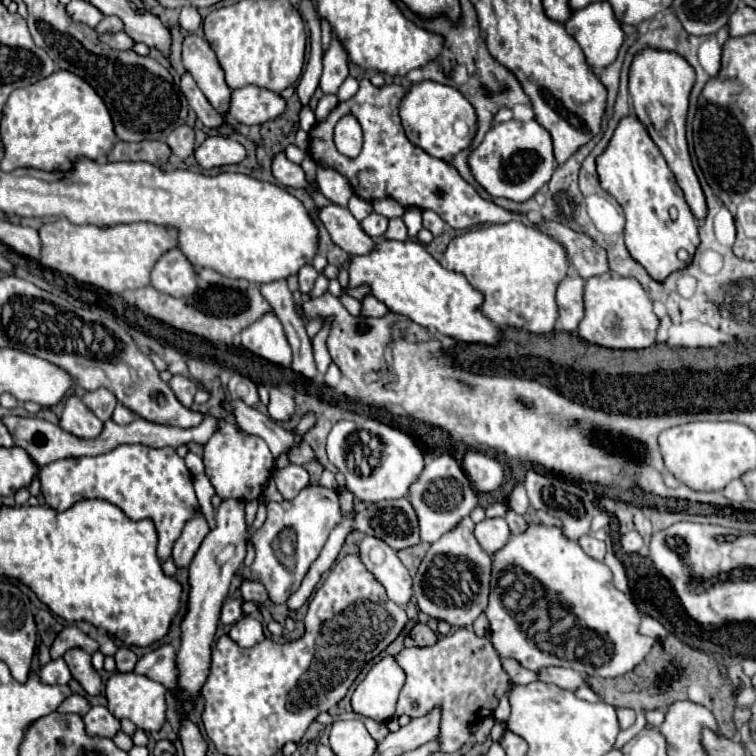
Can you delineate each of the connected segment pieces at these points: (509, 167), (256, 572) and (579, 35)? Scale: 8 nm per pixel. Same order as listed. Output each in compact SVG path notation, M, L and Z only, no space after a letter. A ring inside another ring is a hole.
M509 120L493 124L479 148L471 150L467 164L475 180L485 188L489 196L507 198L513 202L529 200L543 184L549 182L553 170L557 168L557 162L553 160L553 142L549 140L549 132L545 132L545 128L537 124L537 120Z
M319 484L303 488L293 500L267 502L267 520L251 536L255 560L249 568L243 568L239 576L261 582L275 604L285 604L287 598L301 586L309 566L319 556L331 530L341 524L341 520L343 510L337 490L329 490Z
M593 2L581 10L573 10L563 26L577 40L593 70L609 66L625 40L621 26L613 20L613 10L605 2Z

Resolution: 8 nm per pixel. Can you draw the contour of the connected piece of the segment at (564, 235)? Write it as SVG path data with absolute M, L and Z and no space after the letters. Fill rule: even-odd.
M545 222L545 232L565 246L571 266L581 278L609 274L607 252L587 234L579 234L557 222Z

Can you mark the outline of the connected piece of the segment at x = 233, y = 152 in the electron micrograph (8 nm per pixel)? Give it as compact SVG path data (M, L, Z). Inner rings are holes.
M217 134L205 138L205 142L195 150L195 158L199 166L209 170L227 164L239 164L245 158L245 148L237 140Z

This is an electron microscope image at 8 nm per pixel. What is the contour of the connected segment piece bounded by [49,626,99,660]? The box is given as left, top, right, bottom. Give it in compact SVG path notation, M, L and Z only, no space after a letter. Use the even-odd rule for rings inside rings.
M67 626L57 634L57 638L53 640L49 652L51 652L51 658L55 660L55 658L61 658L69 648L77 648L77 646L85 648L89 654L99 650L99 644L93 638L83 634L77 626Z

